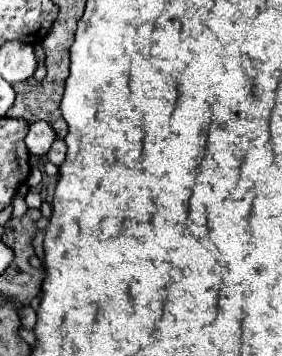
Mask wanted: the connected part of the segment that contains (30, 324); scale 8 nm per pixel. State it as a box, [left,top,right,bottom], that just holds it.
[19,306,37,330]

